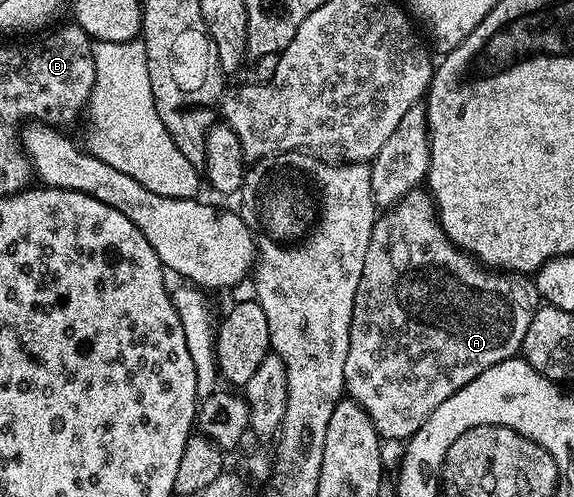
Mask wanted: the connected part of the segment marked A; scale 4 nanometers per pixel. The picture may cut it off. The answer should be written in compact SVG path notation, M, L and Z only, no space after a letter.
M427 191L407 192L401 200L391 208L381 211L376 218L376 225L370 238L370 250L366 250L366 263L362 266L362 282L358 282L358 294L354 294L354 314L350 322L350 350L346 350L346 374L344 375L344 391L347 399L358 402L366 414L370 414L370 422L374 422L377 434L385 441L400 440L406 442L462 386L474 382L482 370L490 370L503 360L511 360L521 351L526 330L530 330L530 318L534 318L542 299L536 289L535 282L524 274L509 274L499 270L489 270L475 256L463 252L453 244L452 239L444 232L435 200Z

